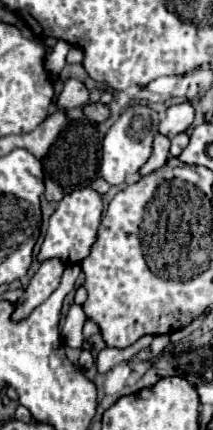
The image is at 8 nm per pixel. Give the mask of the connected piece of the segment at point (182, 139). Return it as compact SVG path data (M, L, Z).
M178 133L178 135L172 139L170 155L172 155L172 157L178 157L186 145L188 145L188 135L186 135L186 133Z

